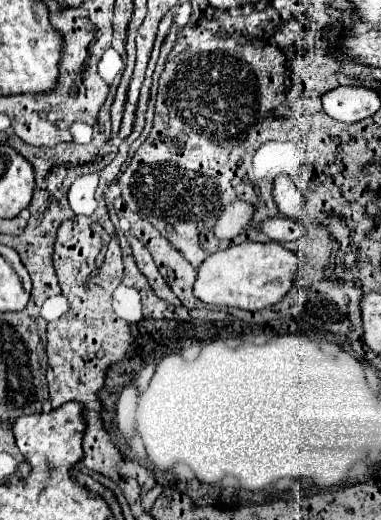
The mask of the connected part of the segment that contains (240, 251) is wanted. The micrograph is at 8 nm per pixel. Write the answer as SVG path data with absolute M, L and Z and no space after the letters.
M246 241L210 255L200 265L198 277L194 283L194 295L200 301L210 305L260 311L264 307L270 307L282 301L282 297L292 289L298 273L300 273L298 253L274 241L270 243Z

